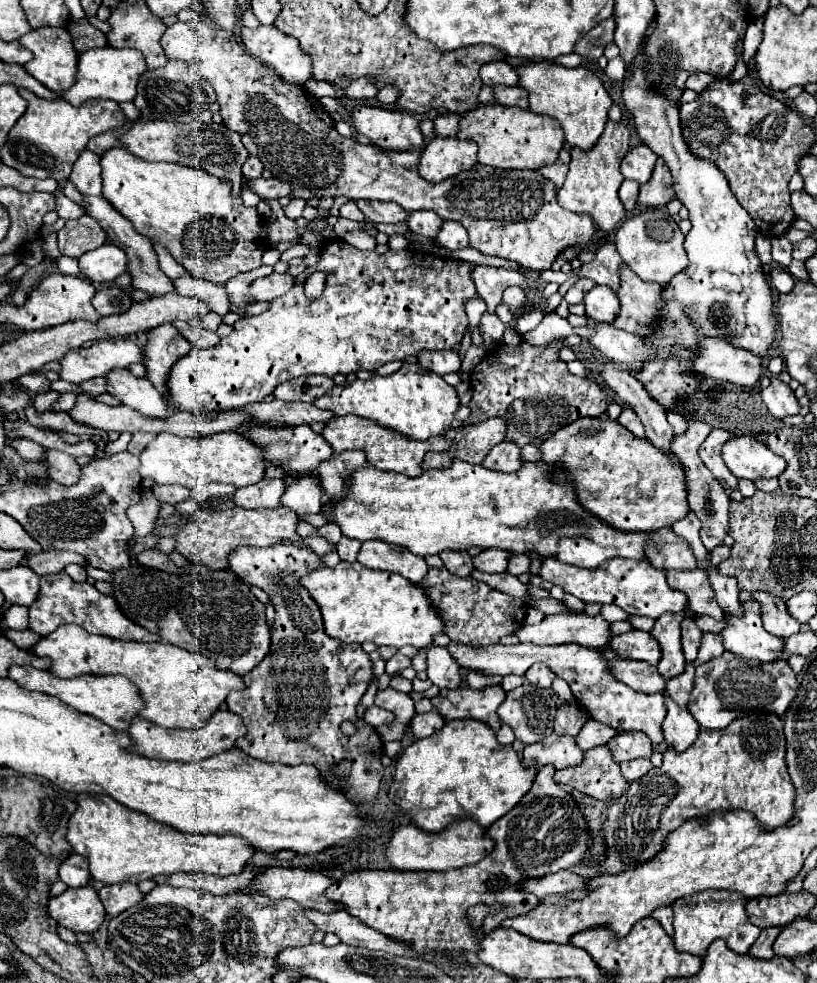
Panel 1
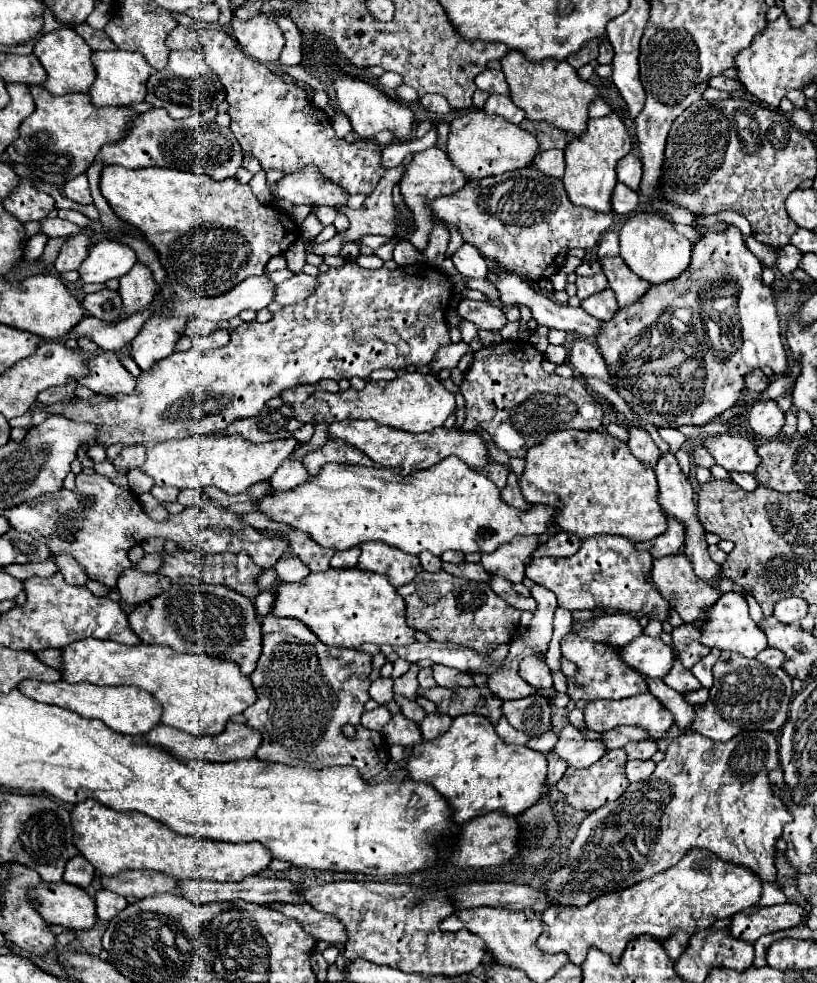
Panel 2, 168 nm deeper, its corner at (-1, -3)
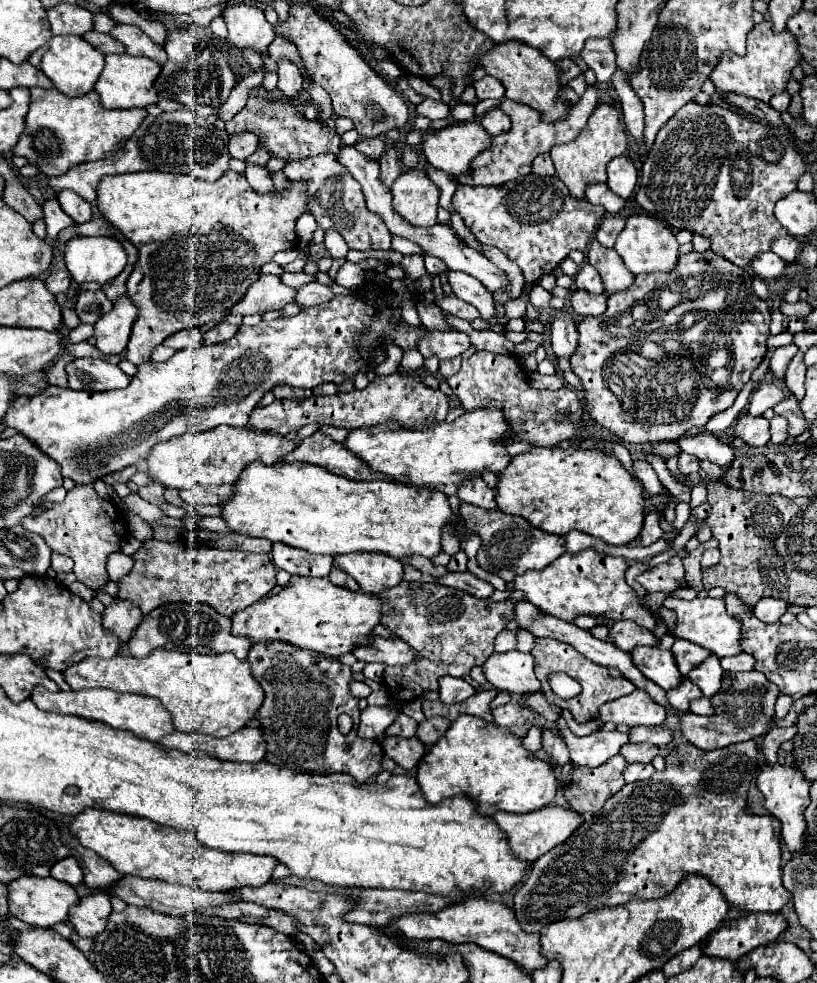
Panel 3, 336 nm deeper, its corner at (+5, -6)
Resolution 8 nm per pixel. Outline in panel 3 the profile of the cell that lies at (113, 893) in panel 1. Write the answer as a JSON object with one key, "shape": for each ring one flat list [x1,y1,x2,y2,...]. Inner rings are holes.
{"shape":[[95,892,95,894,81,898,81,904,77,904,77,908,73,908,71,924,81,936,93,938,99,932,103,932,111,912,113,912,113,908,109,902,109,894]]}

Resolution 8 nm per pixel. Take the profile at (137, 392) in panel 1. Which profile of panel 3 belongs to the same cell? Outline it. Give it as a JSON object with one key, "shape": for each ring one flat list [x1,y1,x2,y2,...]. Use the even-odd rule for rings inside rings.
{"shape":[[77,358,67,364,67,376,71,390,105,392,125,388,129,384,129,376,119,366,93,358]]}

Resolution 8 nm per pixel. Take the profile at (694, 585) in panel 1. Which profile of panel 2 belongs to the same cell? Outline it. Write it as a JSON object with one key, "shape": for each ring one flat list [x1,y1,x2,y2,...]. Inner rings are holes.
{"shape":[[683,553,655,559,651,577,653,577,659,593,669,601,669,605,681,615,681,619,685,623,693,623,697,619,703,619,705,617,705,609,711,607,721,597,719,589,713,589,705,581,699,581,699,577,695,577,691,561,687,561,687,557,683,557]]}

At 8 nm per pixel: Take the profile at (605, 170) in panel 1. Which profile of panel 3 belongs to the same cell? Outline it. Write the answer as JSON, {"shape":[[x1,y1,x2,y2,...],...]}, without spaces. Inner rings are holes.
{"shape":[[601,104,595,108,587,126,581,130,581,134,575,140,571,140,569,144,551,148,551,158,557,170,557,178,569,188,573,198,585,200,587,186,607,180,607,172,605,172,607,162,621,156,625,152,625,146,627,146,627,136,619,122,617,110,607,104]]}

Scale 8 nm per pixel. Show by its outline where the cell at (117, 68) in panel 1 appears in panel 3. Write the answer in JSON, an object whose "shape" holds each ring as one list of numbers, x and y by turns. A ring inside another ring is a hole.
{"shape":[[107,54,105,70,95,82,95,92,101,96,101,104,107,110,115,108,145,108,157,102,153,92,153,80,161,72,161,66,149,58,135,58,131,54]]}

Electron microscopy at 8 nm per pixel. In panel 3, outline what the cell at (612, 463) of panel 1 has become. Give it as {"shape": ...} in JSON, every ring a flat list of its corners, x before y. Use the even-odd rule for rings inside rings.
{"shape":[[535,446,529,452,517,454,511,464,499,474,495,500,501,512,523,516,543,532,565,536,569,530,581,530,589,536,601,538,609,546,623,546,631,540,637,540,645,520,643,484,635,476,631,476,615,456,583,448]]}

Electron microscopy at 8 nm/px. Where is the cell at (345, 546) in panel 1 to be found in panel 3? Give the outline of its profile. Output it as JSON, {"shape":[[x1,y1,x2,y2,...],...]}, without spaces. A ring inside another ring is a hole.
{"shape":[[337,566,331,568,329,580,331,580,333,584,337,584,337,586,343,586,343,588,349,588,349,590,359,590,359,584,357,584,353,578,349,578,347,572,341,572]]}

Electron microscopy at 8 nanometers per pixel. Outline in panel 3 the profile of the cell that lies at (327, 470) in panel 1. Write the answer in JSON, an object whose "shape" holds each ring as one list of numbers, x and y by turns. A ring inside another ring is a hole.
{"shape":[[315,432,313,436,305,438,293,452,285,454,285,462,307,462,307,464,323,466,329,472,335,472,335,474,351,478,351,480,389,478,389,476,381,476,381,472,375,472,373,468,369,468,369,464,365,464,363,460,353,456,353,452,349,452,343,444,335,442,333,438,329,438,321,432]]}

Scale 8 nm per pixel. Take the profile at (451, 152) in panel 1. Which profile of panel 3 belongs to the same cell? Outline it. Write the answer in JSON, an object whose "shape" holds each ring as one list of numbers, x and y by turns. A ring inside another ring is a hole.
{"shape":[[419,168,405,170,393,184,393,208,413,226,437,224,439,186]]}

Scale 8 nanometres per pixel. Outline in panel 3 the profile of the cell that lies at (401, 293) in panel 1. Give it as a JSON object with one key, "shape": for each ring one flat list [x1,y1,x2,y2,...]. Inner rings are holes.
{"shape":[[361,284,345,296,333,296,333,300,303,308,297,316,277,318,259,326,241,326,233,338,217,346,199,346,193,350,179,350,167,362,145,362,123,390,89,392,49,386,37,396,17,396,13,408,5,414,5,426,17,428,23,436,29,436,47,456,51,456,63,470,63,476,75,480,75,484,91,484,109,472,145,460,153,444,167,442,187,432,207,432,217,426,243,428,265,392,277,384,315,388,323,382,341,384,355,380,357,372,367,374,375,352,383,350,385,342,397,344,401,350,411,350,427,336,423,326,409,326,401,318,401,300,393,292,385,292,373,284]]}

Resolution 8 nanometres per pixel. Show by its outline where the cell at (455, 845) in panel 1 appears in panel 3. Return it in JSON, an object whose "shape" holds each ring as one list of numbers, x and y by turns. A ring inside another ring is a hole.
{"shape":[[545,806,545,808,529,812,529,814,497,812,497,814,493,814,493,820,497,822,497,826,507,836,511,854,519,860,525,860,525,862,535,862,539,856,543,856,545,852,549,852,551,848,561,844,565,838,569,838,571,832,581,824,581,818,577,812,565,810,559,806]]}

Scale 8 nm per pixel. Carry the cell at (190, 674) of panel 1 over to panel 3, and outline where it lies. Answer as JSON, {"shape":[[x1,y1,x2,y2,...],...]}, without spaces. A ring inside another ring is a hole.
{"shape":[[159,648,145,658,117,654,105,660,91,656,79,664,71,664,63,676,73,690,109,688,115,692,153,696,161,700,161,704,169,710,175,730,209,734,217,738,229,736,243,728,255,716,263,700,261,686,249,672,249,662,237,660,233,654,205,656]]}

